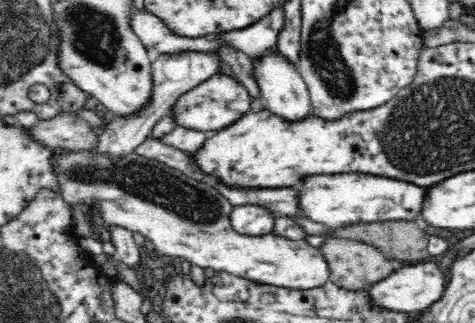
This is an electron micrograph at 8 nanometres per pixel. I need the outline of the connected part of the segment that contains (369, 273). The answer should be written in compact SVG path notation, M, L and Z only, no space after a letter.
M329 237L325 238L319 249L327 262L329 280L343 289L370 290L375 284L382 282L394 272L391 259L388 259L382 251L373 245L351 239Z

